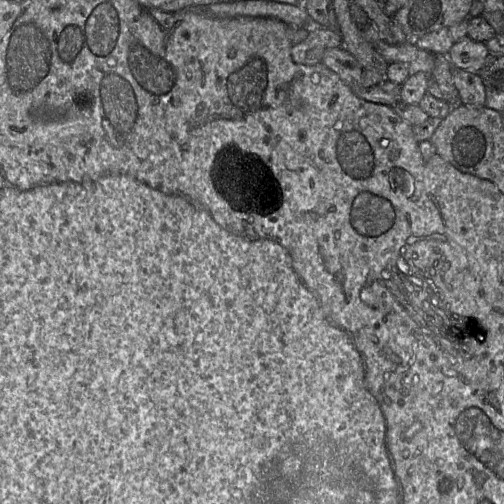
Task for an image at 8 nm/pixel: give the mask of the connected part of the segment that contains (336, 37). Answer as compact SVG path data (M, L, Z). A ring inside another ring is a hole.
M312 27L307 38L291 46L291 56L295 63L315 65L321 62L327 49L338 48L342 38L336 28Z

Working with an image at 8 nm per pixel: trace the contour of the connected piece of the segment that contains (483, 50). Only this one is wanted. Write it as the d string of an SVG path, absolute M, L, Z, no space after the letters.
M466 36L454 42L446 56L454 68L477 73L489 53L484 42L474 41Z

